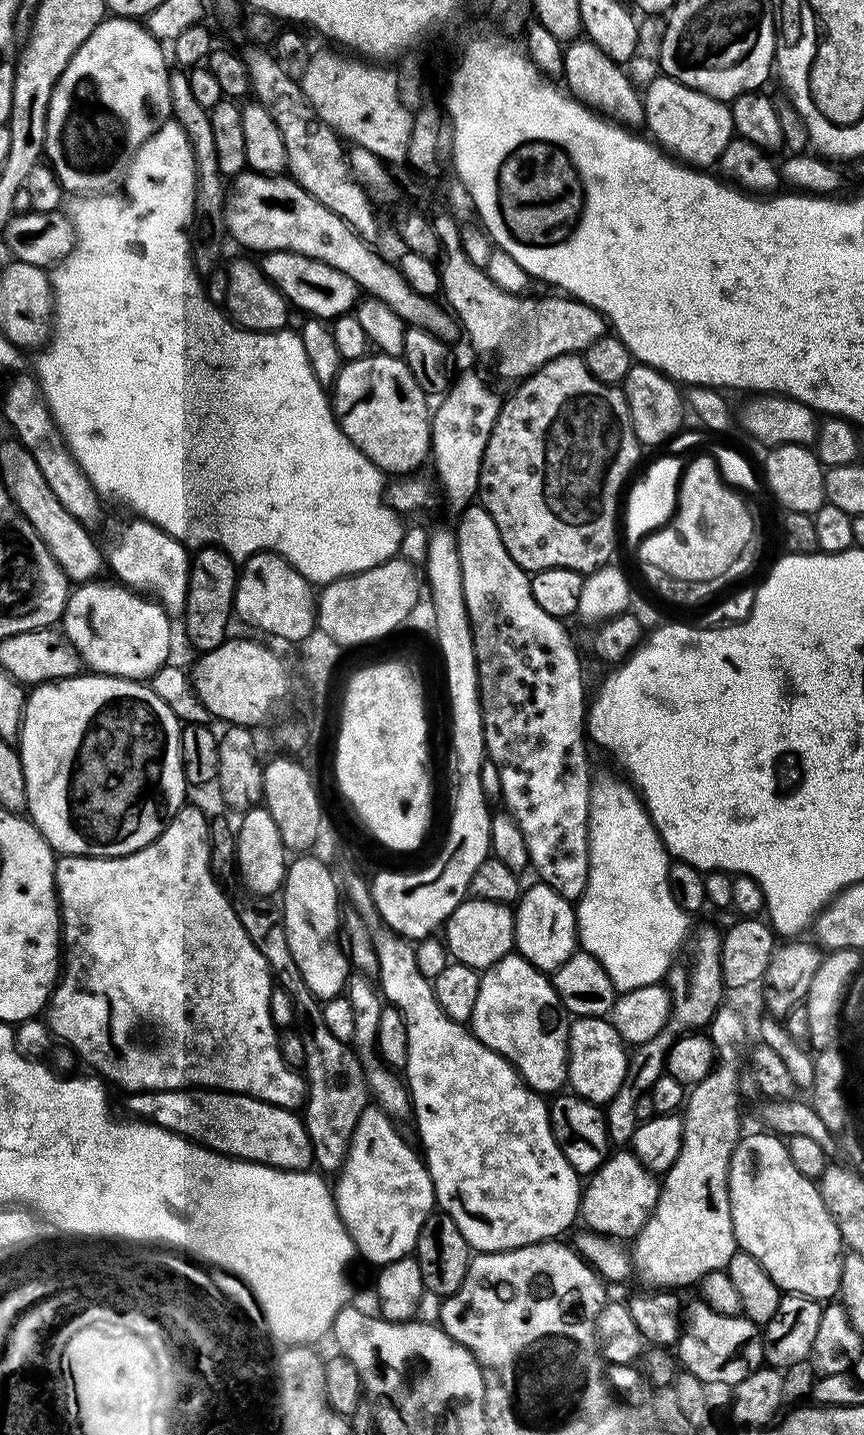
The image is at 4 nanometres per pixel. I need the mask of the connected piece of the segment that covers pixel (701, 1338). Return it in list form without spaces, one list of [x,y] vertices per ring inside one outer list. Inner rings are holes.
[[[696,1298],[682,1316],[682,1331],[678,1341],[680,1360],[685,1364],[687,1375],[696,1376],[713,1386],[740,1384],[761,1369],[765,1363],[764,1338],[761,1325],[739,1316],[727,1316],[710,1310],[703,1299]]]

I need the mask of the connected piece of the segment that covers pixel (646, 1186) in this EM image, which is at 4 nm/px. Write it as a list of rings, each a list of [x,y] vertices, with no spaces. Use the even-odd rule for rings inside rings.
[[[616,1150],[604,1165],[587,1177],[580,1193],[580,1215],[585,1229],[610,1236],[621,1242],[631,1241],[646,1226],[660,1197],[661,1181],[638,1162],[630,1150]]]

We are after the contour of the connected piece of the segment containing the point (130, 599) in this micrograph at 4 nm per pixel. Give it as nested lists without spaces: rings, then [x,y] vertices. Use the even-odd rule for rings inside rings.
[[[80,582],[69,591],[62,617],[64,637],[74,646],[85,669],[101,676],[147,681],[169,663],[172,632],[160,627],[169,623],[170,617],[147,595],[119,582],[100,583]]]

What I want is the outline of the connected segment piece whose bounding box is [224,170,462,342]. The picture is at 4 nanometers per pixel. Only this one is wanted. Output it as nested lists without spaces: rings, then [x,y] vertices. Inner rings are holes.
[[[251,170],[239,172],[231,183],[227,185],[224,198],[224,213],[226,214],[229,237],[233,241],[237,240],[242,247],[253,248],[257,254],[265,252],[297,252],[303,256],[326,262],[330,266],[342,270],[342,274],[354,278],[354,282],[360,289],[371,297],[386,302],[398,314],[398,318],[404,320],[405,325],[426,330],[445,342],[461,339],[460,321],[452,315],[451,311],[443,303],[413,291],[400,273],[399,267],[393,261],[384,259],[347,222],[342,218],[338,218],[338,214],[334,214],[334,210],[322,206],[322,202],[318,202],[306,190],[302,190],[302,186],[298,186],[298,182],[293,180],[291,176],[287,174],[253,172]]]

